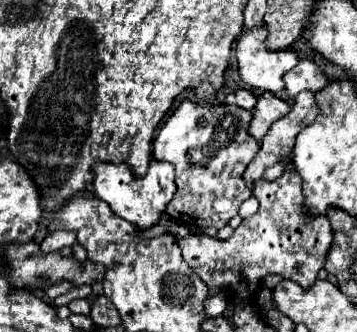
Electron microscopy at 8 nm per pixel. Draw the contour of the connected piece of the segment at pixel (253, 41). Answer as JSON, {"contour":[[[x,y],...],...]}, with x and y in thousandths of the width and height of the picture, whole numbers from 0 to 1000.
{"contour":[[[731,72],[720,84],[692,84],[675,102],[675,127],[664,120],[664,181],[669,223],[686,253],[720,271],[748,271],[765,283],[793,277],[793,223],[832,193],[832,163],[821,151],[754,157],[742,139],[748,78]]]}

